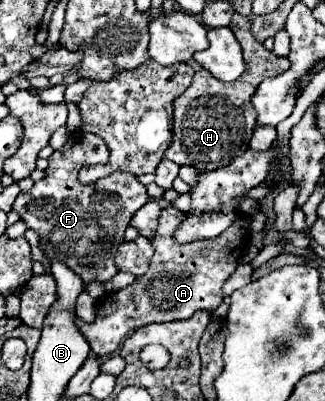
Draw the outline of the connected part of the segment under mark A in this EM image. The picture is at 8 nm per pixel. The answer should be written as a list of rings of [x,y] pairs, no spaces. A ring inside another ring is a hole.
[[[166,205],[160,211],[160,223],[154,237],[154,257],[150,259],[148,271],[132,285],[104,295],[96,305],[96,319],[92,323],[84,323],[78,317],[74,319],[78,331],[84,335],[96,355],[102,357],[114,353],[122,339],[134,333],[138,327],[188,319],[198,309],[214,311],[224,301],[222,285],[234,273],[240,253],[244,253],[244,249],[250,245],[250,219],[240,215],[240,221],[236,221],[228,233],[222,233],[216,239],[194,241],[192,245],[176,245],[176,241],[172,241],[172,233],[180,223],[180,217],[184,217],[184,213],[176,211],[172,205]]]

